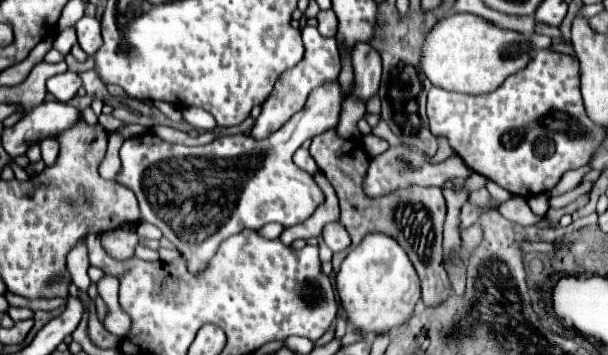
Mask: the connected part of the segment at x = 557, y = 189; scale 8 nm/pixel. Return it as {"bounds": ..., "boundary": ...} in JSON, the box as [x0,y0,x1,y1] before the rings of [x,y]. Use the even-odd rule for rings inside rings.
{"bounds":[545,166,589,196],"boundary":[[[583,166],[583,168],[577,168],[577,170],[565,172],[565,174],[561,176],[561,180],[557,182],[557,186],[553,186],[551,190],[547,190],[545,194],[547,194],[547,196],[559,196],[559,194],[565,194],[565,192],[573,190],[573,188],[581,182],[581,178],[583,178],[583,174],[585,174],[587,170],[589,170],[589,166]]]}

